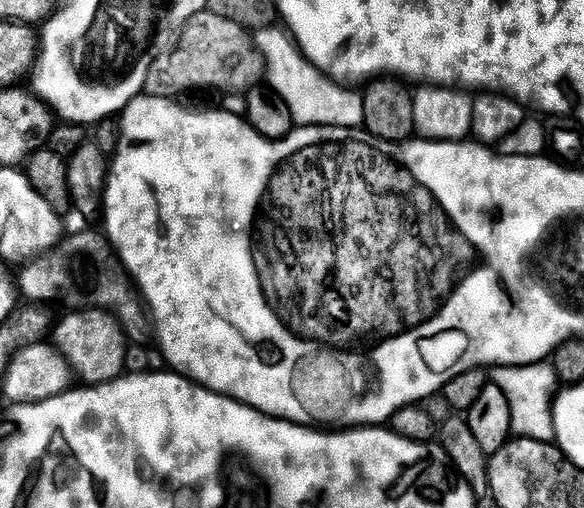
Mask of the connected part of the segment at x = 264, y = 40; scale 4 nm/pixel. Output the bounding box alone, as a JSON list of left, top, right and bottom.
[255,27,365,129]

